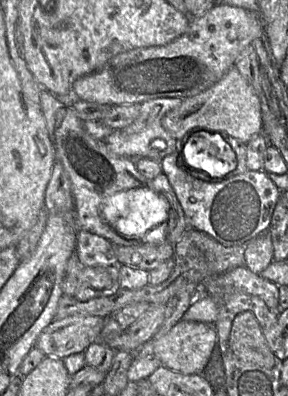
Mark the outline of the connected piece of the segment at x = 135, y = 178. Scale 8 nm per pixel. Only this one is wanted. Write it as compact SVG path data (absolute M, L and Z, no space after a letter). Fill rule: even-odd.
M43 88L40 93L40 106L45 117L50 140L55 148L56 161L62 163L70 178L76 225L79 230L88 231L106 238L114 245L123 246L129 246L139 242L148 242L151 241L148 239L155 239L162 235L166 236L168 241L183 236L189 228L187 219L183 208L164 173L161 172L154 179L146 179L136 169L134 159L112 153L104 143L104 140L95 139L84 129L84 122L78 117L72 106L66 106L57 100L55 95ZM137 187L145 187L162 195L169 204L169 210L170 205L174 207L176 212L176 226L169 235L165 234L164 228L160 229L160 224L155 226L141 238L125 238L117 233L101 216L100 213L106 205L107 200L113 195Z

